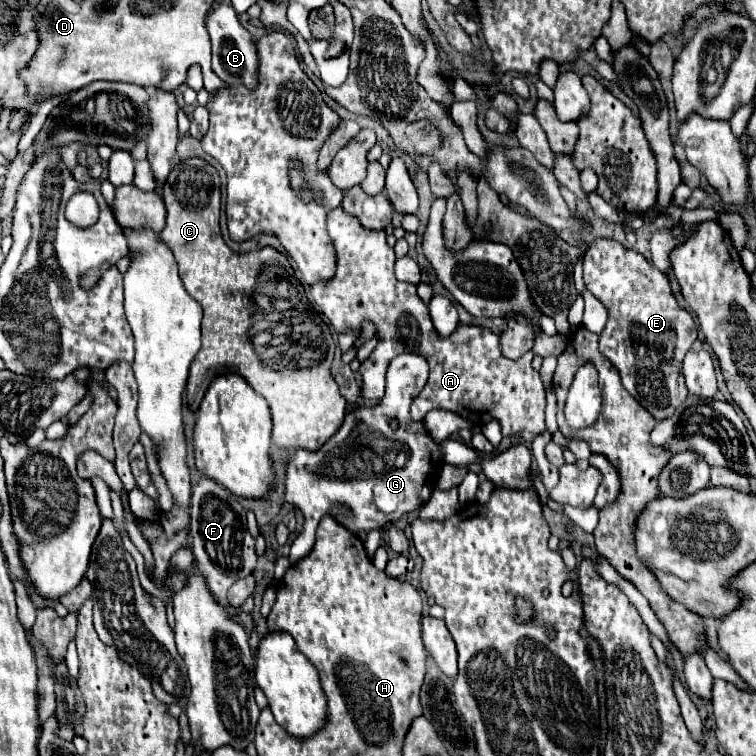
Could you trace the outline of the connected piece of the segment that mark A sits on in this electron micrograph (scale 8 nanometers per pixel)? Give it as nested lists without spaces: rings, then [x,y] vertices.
[[[342,208],[328,214],[328,234],[336,250],[336,274],[326,282],[316,282],[305,292],[313,308],[324,314],[338,334],[362,332],[362,324],[370,322],[376,328],[378,344],[372,354],[360,364],[362,396],[380,400],[384,396],[384,380],[388,364],[394,356],[420,352],[430,366],[430,378],[414,400],[412,418],[422,420],[434,408],[454,410],[472,424],[486,424],[492,418],[500,420],[502,434],[514,432],[532,438],[546,430],[544,426],[544,384],[532,368],[534,352],[526,352],[518,360],[510,360],[500,350],[500,338],[484,326],[458,326],[448,338],[438,336],[428,320],[428,308],[418,298],[416,286],[400,282],[394,276],[394,250],[386,242],[384,230],[368,230],[358,224],[356,216],[346,216]]]

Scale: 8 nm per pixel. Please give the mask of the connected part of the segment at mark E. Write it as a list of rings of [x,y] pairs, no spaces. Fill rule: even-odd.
[[[598,238],[590,244],[584,256],[584,284],[608,310],[608,322],[600,336],[600,352],[620,370],[626,390],[654,416],[654,420],[666,420],[686,400],[688,390],[680,368],[686,352],[696,340],[694,318],[688,310],[678,306],[664,272],[656,270],[642,254],[624,248],[612,238]]]

